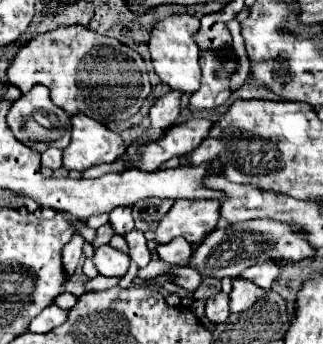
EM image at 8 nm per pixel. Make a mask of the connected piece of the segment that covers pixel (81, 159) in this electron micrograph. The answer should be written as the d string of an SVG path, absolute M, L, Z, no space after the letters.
M84 113L72 115L72 141L64 149L62 167L66 171L84 171L92 165L112 163L124 155L126 145L100 121L86 117Z

